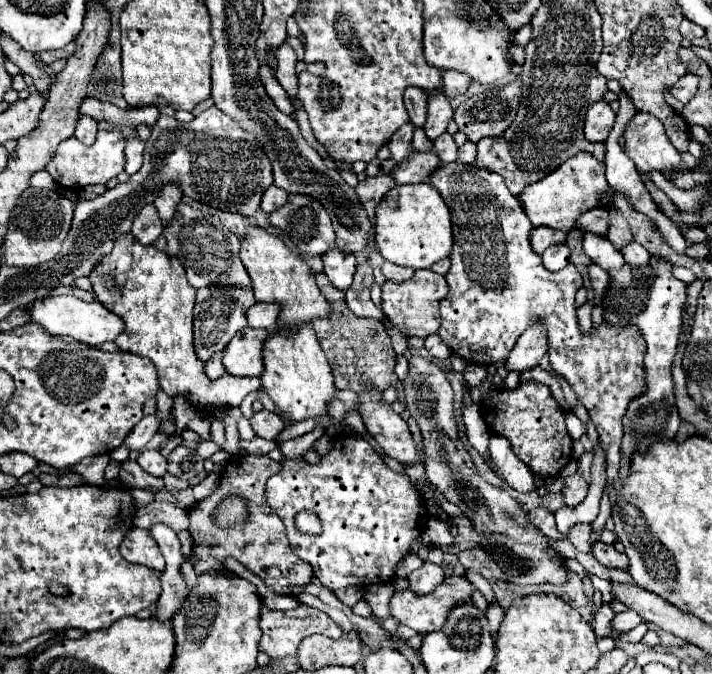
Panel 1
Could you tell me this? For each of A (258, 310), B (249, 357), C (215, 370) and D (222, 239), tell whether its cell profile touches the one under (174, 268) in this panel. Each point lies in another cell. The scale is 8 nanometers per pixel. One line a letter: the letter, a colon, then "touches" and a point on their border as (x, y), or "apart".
A: apart
B: touches (241, 376)
C: touches (209, 376)
D: touches (183, 267)

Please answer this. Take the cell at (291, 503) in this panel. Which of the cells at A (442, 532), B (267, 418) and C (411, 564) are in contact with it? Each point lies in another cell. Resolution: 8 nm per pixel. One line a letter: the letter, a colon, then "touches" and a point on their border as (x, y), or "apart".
A: touches (426, 525)
B: apart
C: touches (398, 563)

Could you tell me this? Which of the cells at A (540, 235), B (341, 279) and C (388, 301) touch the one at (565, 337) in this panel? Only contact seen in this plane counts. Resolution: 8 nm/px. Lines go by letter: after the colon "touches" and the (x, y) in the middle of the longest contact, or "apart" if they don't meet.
A: touches (530, 245)
B: apart
C: touches (440, 301)

